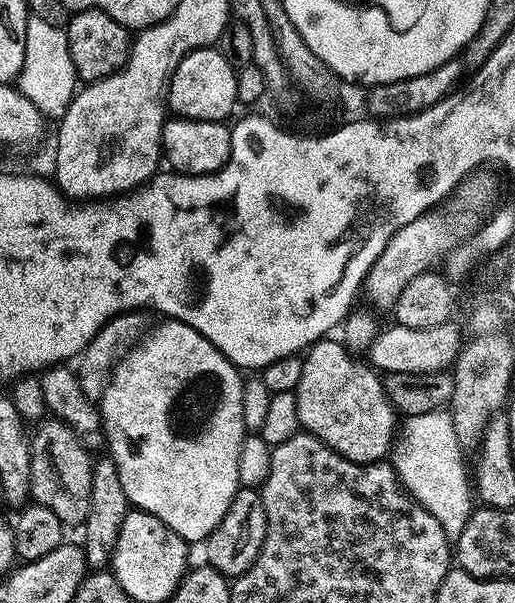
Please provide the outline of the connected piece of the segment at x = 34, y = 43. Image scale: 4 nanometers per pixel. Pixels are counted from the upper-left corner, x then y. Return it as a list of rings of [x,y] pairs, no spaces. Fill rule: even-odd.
[[[28,16],[25,27],[25,63],[17,78],[20,93],[37,107],[47,119],[58,119],[65,115],[69,103],[77,92],[77,78],[73,59],[69,55],[67,34],[62,29],[45,23],[45,19]]]

